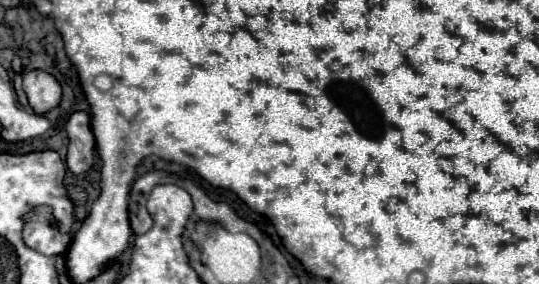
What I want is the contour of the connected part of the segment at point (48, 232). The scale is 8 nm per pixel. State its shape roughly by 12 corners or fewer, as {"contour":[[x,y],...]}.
{"contour":[[44,208],[26,216],[24,242],[42,254],[64,254],[72,236],[60,234]]}

